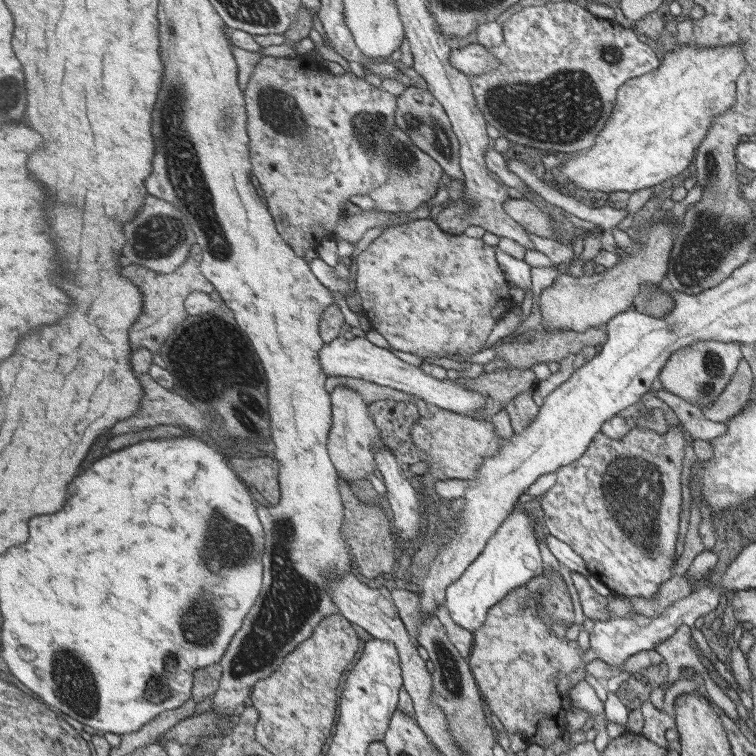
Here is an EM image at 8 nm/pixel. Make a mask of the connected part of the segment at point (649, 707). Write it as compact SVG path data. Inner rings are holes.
M653 700L641 701L639 712L643 716L643 727L641 735L647 740L653 741L656 745L668 749L667 740L663 734L667 728L675 728L676 720L673 717L671 708L664 705L664 711L653 704Z

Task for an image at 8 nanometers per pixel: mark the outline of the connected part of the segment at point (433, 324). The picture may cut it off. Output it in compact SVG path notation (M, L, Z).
M431 218L411 219L402 224L385 227L379 236L355 257L353 274L355 274L354 290L361 298L362 314L368 320L368 324L381 334L393 349L416 354L422 359L449 358L452 354L466 356L475 352L485 352L485 348L489 348L489 340L493 340L493 328L497 328L497 320L505 320L505 312L513 310L515 304L513 284L509 284L509 280L504 276L504 272L496 260L495 248L483 243L479 238L472 238L463 233L459 235L445 233L434 224L434 220Z

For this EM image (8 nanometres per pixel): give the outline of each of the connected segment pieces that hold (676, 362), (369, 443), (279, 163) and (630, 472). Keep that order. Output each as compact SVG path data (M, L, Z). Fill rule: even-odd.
M714 340L695 342L692 346L673 351L658 378L663 390L703 408L717 399L733 373L737 371L737 364L741 360L745 360L745 352L741 352L741 343L722 343Z
M347 386L337 387L332 392L332 400L333 428L332 434L329 434L329 452L340 473L340 479L355 484L357 480L367 479L367 474L373 474L373 470L377 469L371 447L381 447L382 443L372 418L366 414L368 404L363 402L355 390Z
M309 54L298 55L295 58L275 58L275 56L265 56L255 65L254 73L249 79L247 88L245 89L246 108L249 111L249 136L253 138L253 169L257 180L262 184L263 190L267 193L269 199L269 208L272 208L273 216L277 216L277 226L280 228L281 236L292 248L302 257L307 257L310 250L317 250L323 238L332 238L335 232L335 224L341 218L341 202L347 200L347 196L355 194L368 194L368 192L388 182L388 172L392 167L390 155L394 150L392 145L392 134L394 125L393 111L395 111L396 97L392 93L385 92L380 87L374 87L367 83L363 78L356 78L351 72L341 75L331 74L326 68L321 65L321 61L316 61ZM353 148L351 152L355 154L355 158L349 158L345 152L345 158L341 160L343 150Z
M671 424L663 434L643 427L631 428L620 439L610 439L600 432L579 462L554 471L555 483L537 498L543 512L543 526L550 536L567 544L582 559L589 574L610 592L627 598L653 599L661 584L673 578L677 548L681 548L687 509L685 460L689 460L693 441L685 428Z

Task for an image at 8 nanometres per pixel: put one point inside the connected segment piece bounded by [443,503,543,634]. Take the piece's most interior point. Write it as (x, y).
(509, 558)

